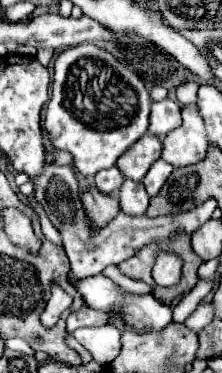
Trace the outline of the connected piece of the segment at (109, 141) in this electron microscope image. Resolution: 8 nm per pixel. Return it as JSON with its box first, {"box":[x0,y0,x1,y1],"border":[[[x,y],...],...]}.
{"box":[44,43,150,177],"border":[[[80,43],[74,47],[66,47],[54,61],[52,99],[46,109],[44,127],[50,135],[50,143],[54,145],[54,149],[68,151],[72,155],[72,167],[84,177],[94,177],[100,169],[114,167],[116,159],[148,131],[148,115],[150,95],[142,79],[134,71],[124,67],[106,49],[94,43]]]}

